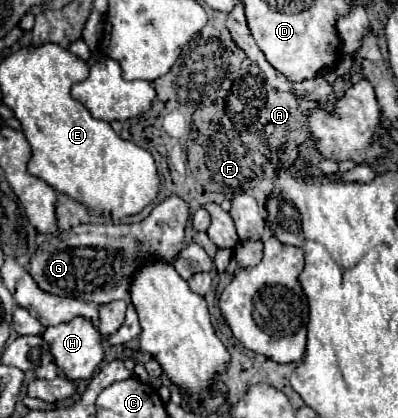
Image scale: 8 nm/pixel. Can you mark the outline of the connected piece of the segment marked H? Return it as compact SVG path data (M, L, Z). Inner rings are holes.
M76 317L70 323L60 323L56 327L48 327L44 331L42 339L50 345L50 351L52 351L52 357L56 361L56 365L62 369L62 373L70 381L90 379L94 369L98 367L98 363L104 357L104 353L102 353L102 335L98 333L98 329L90 321L86 321L82 317Z

